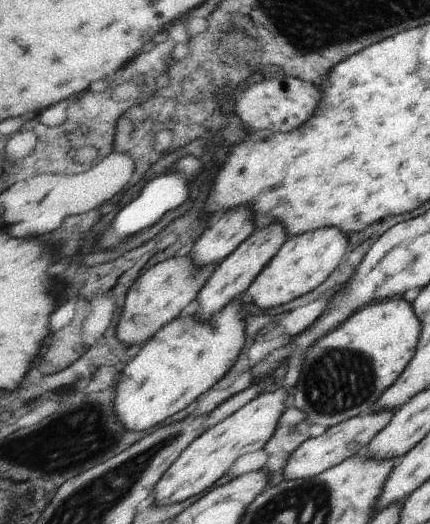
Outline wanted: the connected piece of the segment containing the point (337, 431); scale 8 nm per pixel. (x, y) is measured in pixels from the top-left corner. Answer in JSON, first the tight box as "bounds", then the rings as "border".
{"bounds":[284,408,397,480],"border":[[[393,408],[393,410],[369,412],[365,415],[353,417],[350,420],[329,427],[324,434],[317,436],[317,438],[307,439],[301,446],[295,449],[295,452],[287,460],[284,478],[286,480],[293,480],[293,478],[297,480],[297,478],[306,478],[307,476],[317,476],[317,474],[329,470],[331,466],[341,464],[349,456],[362,452],[367,444],[391,422],[391,418],[393,418],[396,410],[397,408]]]}

